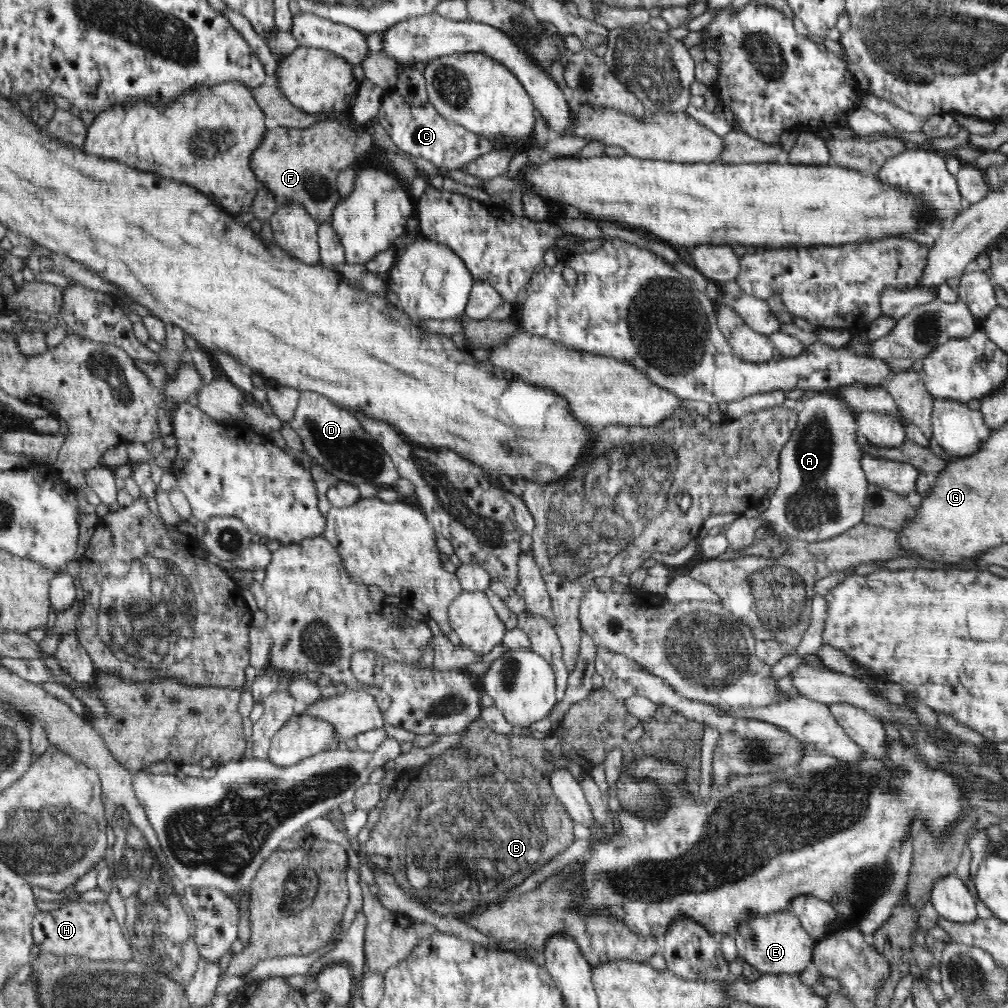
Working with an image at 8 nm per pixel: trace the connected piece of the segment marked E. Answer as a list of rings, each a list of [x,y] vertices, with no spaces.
[[[791,909],[746,917],[737,924],[734,933],[738,956],[760,973],[798,975],[812,960],[815,940],[803,929]]]

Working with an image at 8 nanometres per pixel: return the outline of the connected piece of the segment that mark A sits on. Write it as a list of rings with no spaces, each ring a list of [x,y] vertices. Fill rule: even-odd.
[[[835,389],[804,398],[797,413],[797,426],[779,454],[780,482],[775,493],[768,496],[769,506],[761,518],[794,539],[820,542],[863,522],[869,482],[860,464],[864,454],[857,443],[860,428],[856,413],[835,394]]]

